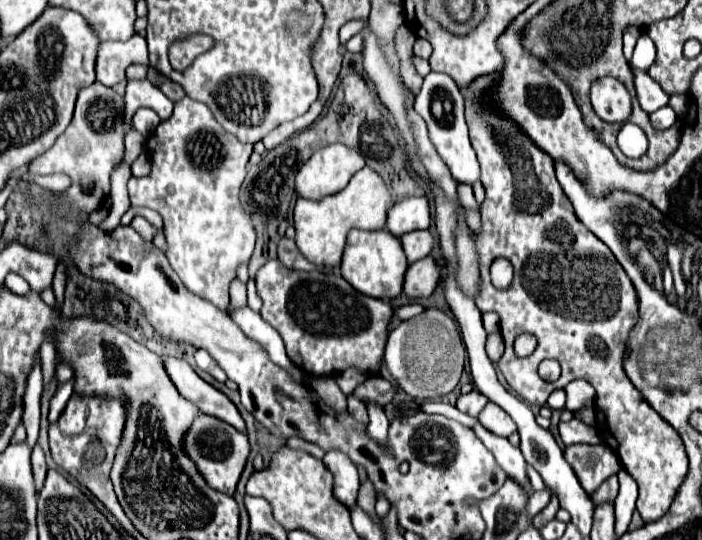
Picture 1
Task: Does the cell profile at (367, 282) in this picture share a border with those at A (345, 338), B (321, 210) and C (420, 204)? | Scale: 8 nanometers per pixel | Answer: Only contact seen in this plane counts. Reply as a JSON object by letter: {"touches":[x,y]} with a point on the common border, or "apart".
{"A":{"touches":[361,292]},"B":{"touches":[347,236]},"C":{"touches":[391,232]}}

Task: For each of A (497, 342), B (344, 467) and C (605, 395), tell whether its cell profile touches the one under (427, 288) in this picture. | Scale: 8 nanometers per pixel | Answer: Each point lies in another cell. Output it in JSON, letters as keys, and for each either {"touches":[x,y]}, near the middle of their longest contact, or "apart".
{"A":"apart","B":"apart","C":"apart"}

